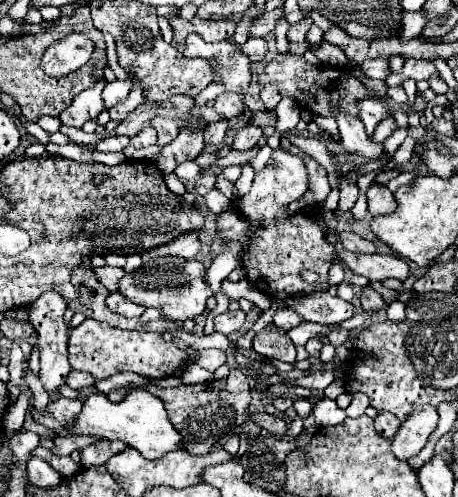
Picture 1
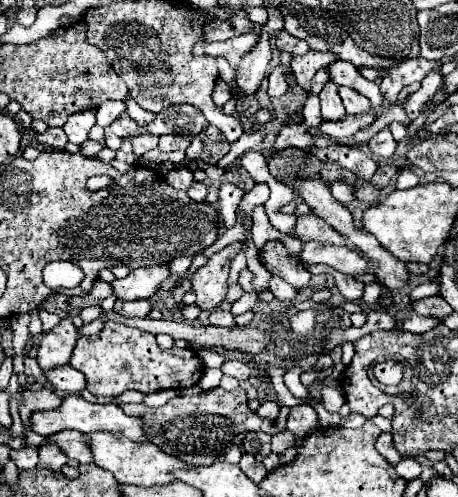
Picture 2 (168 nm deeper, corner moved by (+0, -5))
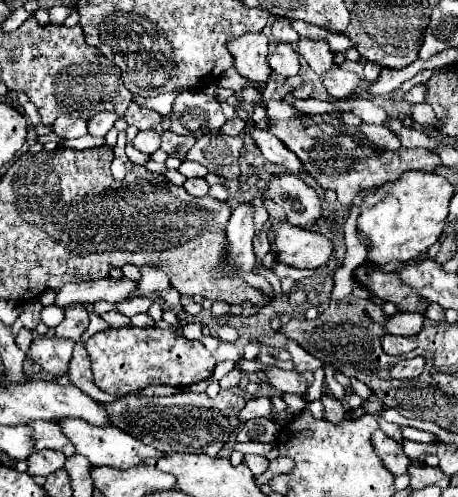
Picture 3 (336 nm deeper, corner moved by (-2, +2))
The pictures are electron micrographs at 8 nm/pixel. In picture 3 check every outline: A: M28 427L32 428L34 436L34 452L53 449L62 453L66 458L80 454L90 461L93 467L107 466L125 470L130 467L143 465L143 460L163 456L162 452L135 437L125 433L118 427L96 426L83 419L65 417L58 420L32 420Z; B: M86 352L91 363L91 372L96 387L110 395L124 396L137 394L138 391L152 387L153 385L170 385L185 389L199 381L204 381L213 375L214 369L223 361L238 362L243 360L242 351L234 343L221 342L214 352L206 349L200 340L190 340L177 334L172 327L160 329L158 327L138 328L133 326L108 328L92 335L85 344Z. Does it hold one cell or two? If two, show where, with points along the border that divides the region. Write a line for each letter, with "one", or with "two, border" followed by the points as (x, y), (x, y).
A: two, border (55, 420), (61, 432), (73, 446), (75, 453)
B: one

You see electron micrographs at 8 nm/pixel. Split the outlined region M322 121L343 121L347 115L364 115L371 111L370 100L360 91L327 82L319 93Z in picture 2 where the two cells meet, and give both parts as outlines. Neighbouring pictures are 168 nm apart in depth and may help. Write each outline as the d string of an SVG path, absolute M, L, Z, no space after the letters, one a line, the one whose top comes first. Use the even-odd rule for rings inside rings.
M327 82L319 93L322 121L336 122L347 118L347 112L339 95L339 84Z
M339 86L339 95L347 115L364 115L371 111L370 100L360 91L347 86Z

